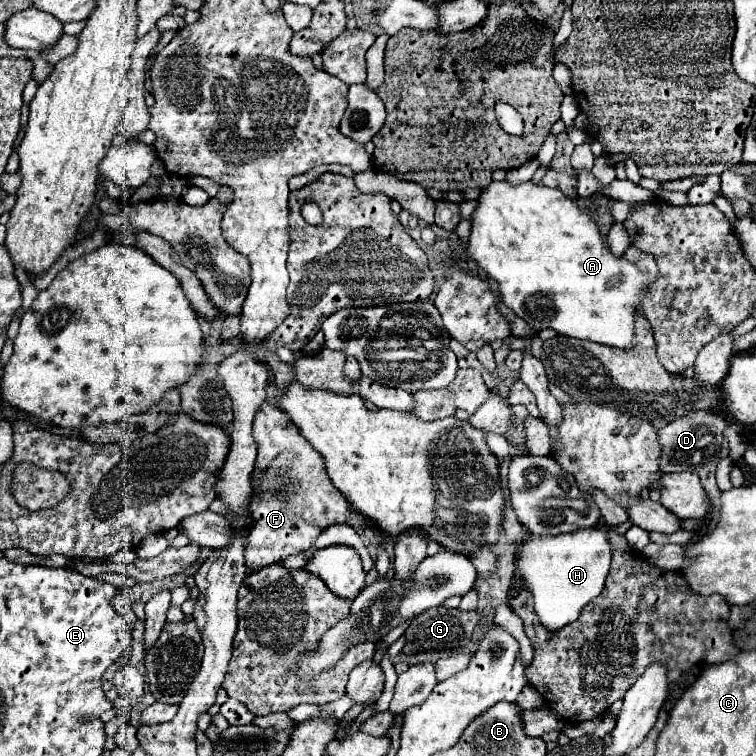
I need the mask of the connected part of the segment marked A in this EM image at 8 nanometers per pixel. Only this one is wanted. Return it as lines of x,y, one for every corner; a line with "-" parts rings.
493,180
477,198
477,208
471,216
471,232
463,250
467,258
499,284
505,306
509,306
533,330
553,328
565,336
617,348
629,348
635,344
633,314
639,310
639,300
647,288
645,272
639,272
635,264
613,256
601,240
593,218
581,212
577,204
559,190
533,182
509,184
507,180

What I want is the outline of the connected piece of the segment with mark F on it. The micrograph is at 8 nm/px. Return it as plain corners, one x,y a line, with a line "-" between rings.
269,402
261,406
253,422
253,436
259,454
251,474
253,500
249,512
253,524
245,546
245,566
249,574
291,554
309,550
325,528
345,524
353,510
349,500
335,490
329,480
323,456
277,406

